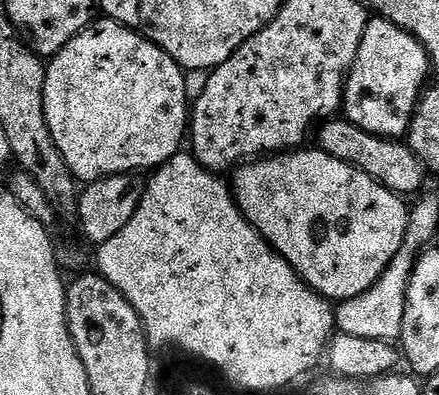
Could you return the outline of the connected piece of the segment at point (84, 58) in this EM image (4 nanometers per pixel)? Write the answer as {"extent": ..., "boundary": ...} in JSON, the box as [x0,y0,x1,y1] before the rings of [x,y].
{"extent":[44,18,188,182],"boundary":[[[109,18],[101,19],[76,34],[46,64],[44,114],[48,130],[78,182],[142,174],[145,168],[155,170],[178,153],[178,143],[183,143],[188,132],[187,73],[163,48],[139,32]]]}

